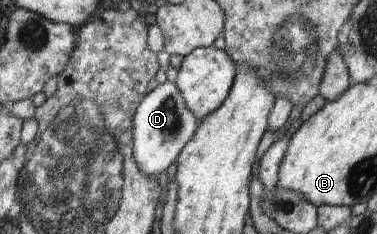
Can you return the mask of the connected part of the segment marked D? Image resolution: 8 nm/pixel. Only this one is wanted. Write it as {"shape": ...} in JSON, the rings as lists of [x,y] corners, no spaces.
{"shape":[[[171,81],[160,83],[146,93],[133,118],[133,157],[140,170],[158,176],[177,159],[186,143],[194,136],[199,120],[188,110],[182,93]]]}

